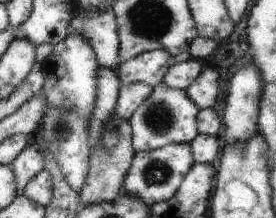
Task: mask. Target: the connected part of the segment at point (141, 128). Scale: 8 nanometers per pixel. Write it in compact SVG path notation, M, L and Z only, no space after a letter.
M160 84L155 87L155 92L130 120L133 127L135 148L138 152L156 151L171 143L190 143L199 134L197 130L198 112L198 107L188 97L187 91L172 89L167 85Z

